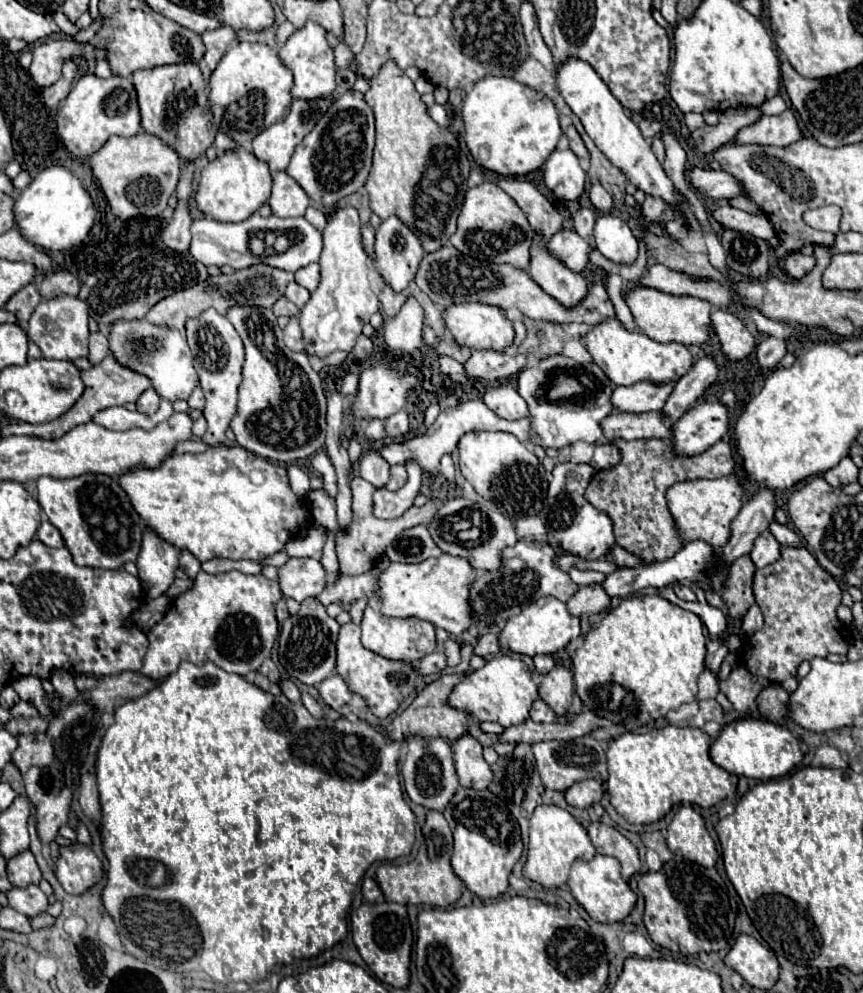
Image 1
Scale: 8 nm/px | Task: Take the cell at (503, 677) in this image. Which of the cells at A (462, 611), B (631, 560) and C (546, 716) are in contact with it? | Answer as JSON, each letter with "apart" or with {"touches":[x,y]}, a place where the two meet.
{"A":"apart","B":"apart","C":{"touches":[531,708]}}

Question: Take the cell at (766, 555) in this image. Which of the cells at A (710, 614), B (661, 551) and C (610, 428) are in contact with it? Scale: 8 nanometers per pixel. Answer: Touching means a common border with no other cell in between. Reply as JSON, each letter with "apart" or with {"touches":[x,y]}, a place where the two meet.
{"A":"apart","B":"apart","C":"apart"}

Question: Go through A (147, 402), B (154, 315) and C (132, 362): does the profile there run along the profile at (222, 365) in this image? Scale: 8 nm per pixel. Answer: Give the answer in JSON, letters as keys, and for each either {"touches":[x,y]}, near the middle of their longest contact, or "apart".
{"A":"apart","B":{"touches":[200,313]},"C":{"touches":[192,359]}}

